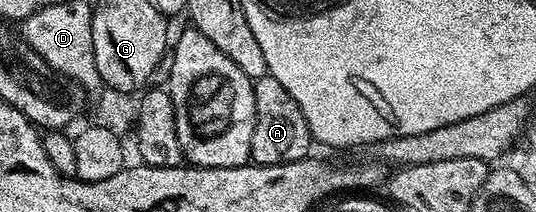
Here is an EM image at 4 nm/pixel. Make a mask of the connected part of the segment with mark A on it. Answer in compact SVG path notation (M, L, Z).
M269 73L253 83L255 92L255 132L251 136L252 165L270 166L271 164L291 164L295 160L310 157L309 142L311 135L309 125L291 92L279 84Z

